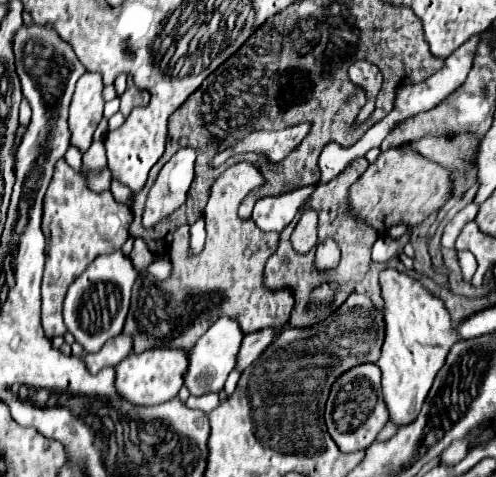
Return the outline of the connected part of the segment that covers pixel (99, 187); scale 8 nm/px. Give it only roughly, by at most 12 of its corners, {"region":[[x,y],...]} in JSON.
{"region":[[101,170],[87,178],[93,192],[109,190],[111,172]]}

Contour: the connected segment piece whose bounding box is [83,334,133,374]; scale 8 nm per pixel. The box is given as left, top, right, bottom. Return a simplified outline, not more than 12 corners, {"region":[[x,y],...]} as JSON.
{"region":[[119,334],[103,350],[85,354],[91,374],[129,356],[133,338]]}

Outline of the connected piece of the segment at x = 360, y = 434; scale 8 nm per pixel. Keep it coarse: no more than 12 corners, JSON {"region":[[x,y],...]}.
{"region":[[361,364],[331,388],[325,424],[359,452],[387,424],[381,370]]}

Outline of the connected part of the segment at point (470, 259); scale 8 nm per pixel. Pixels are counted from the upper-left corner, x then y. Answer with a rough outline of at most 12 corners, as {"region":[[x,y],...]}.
{"region":[[458,251],[463,282],[469,282],[478,267],[475,256]]}

